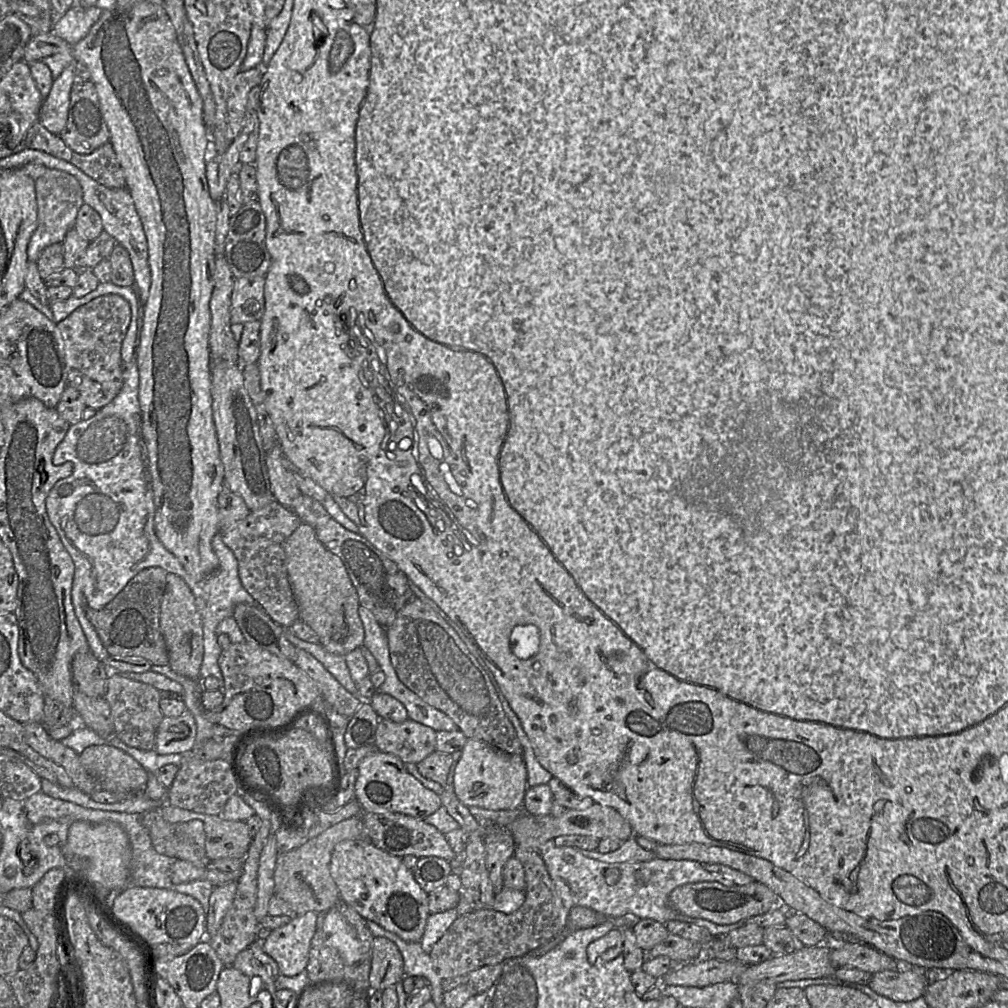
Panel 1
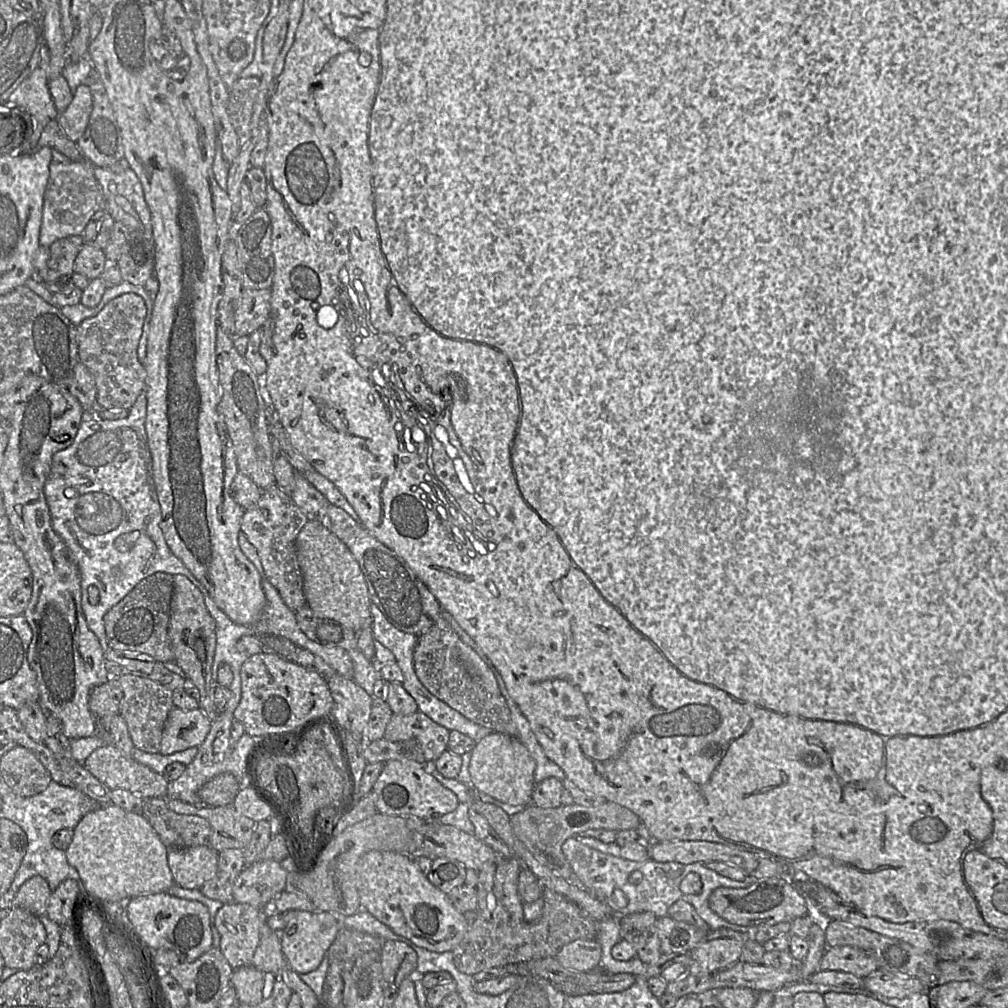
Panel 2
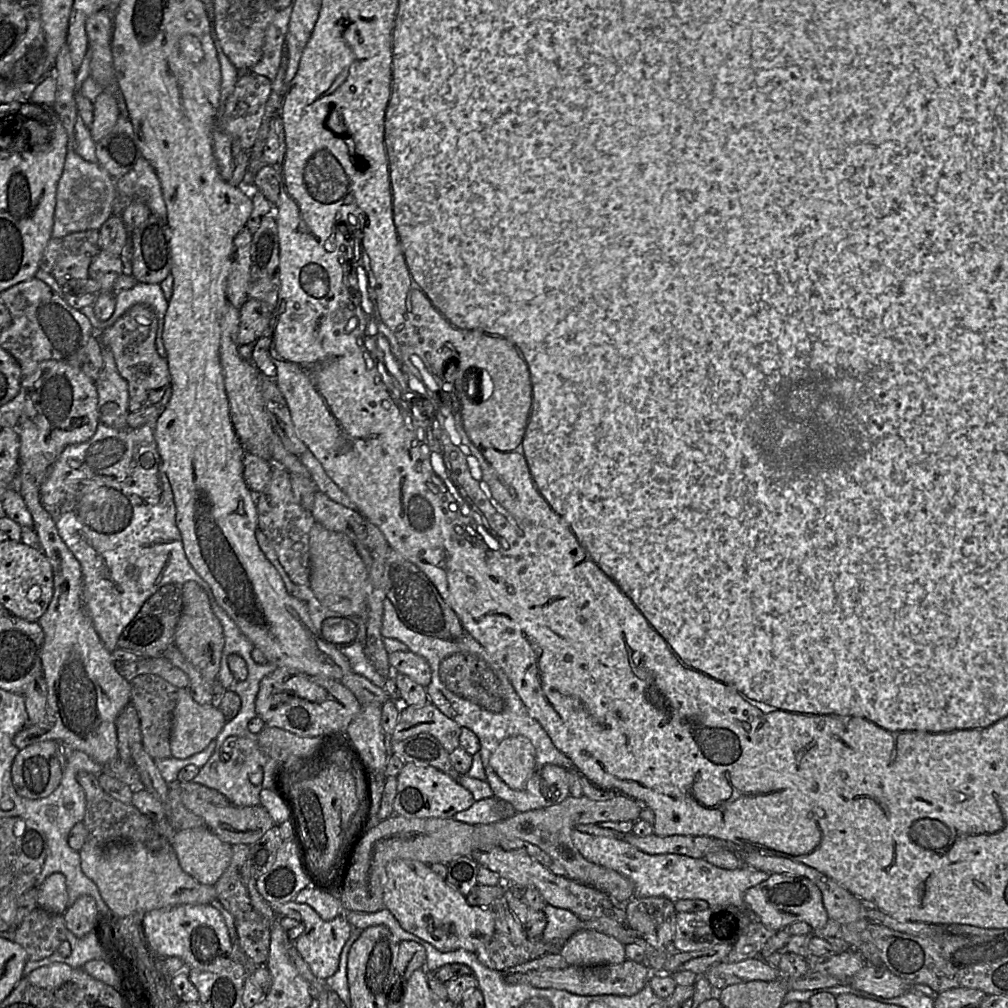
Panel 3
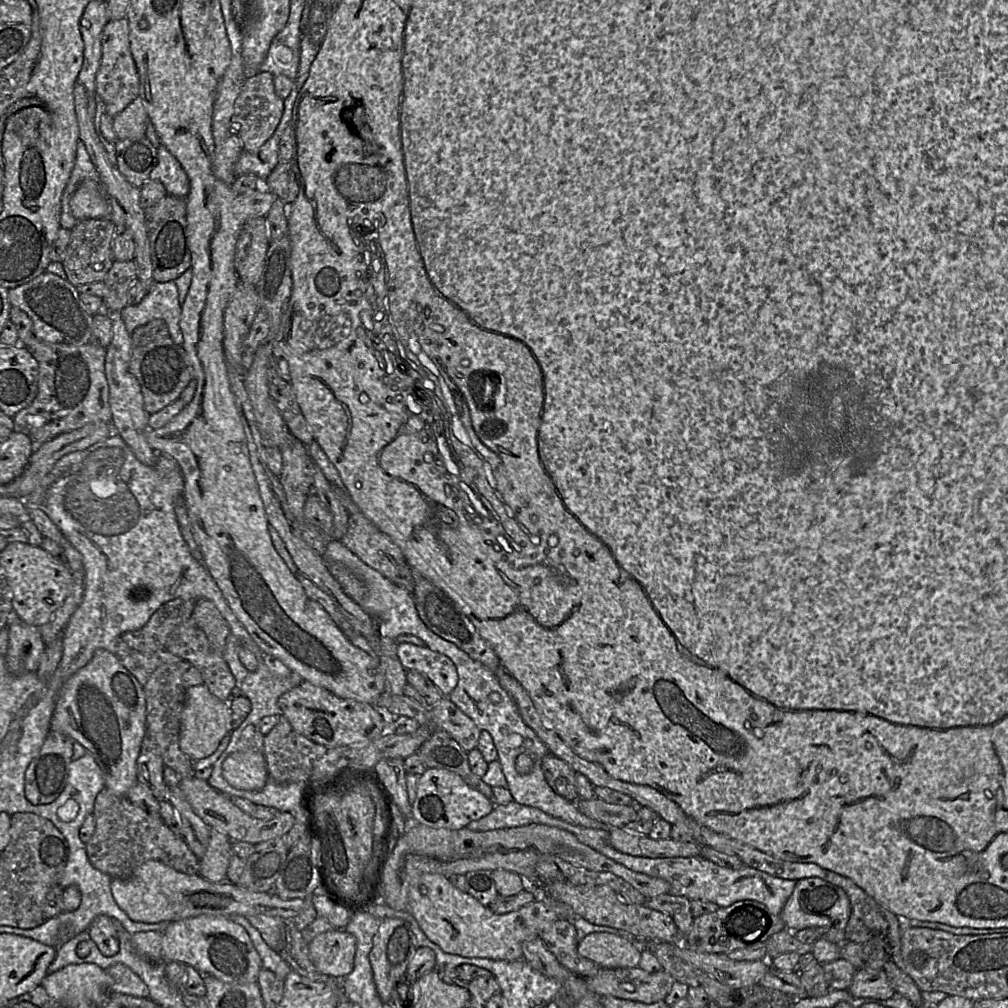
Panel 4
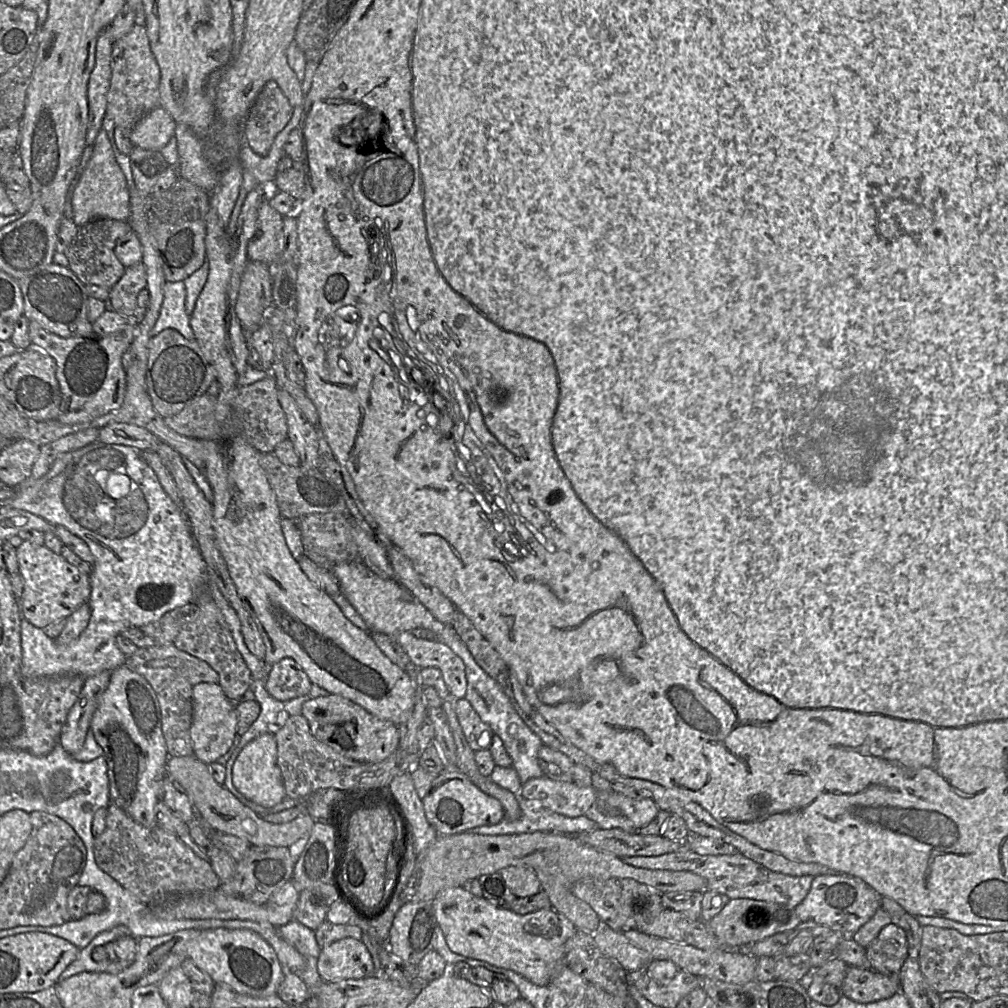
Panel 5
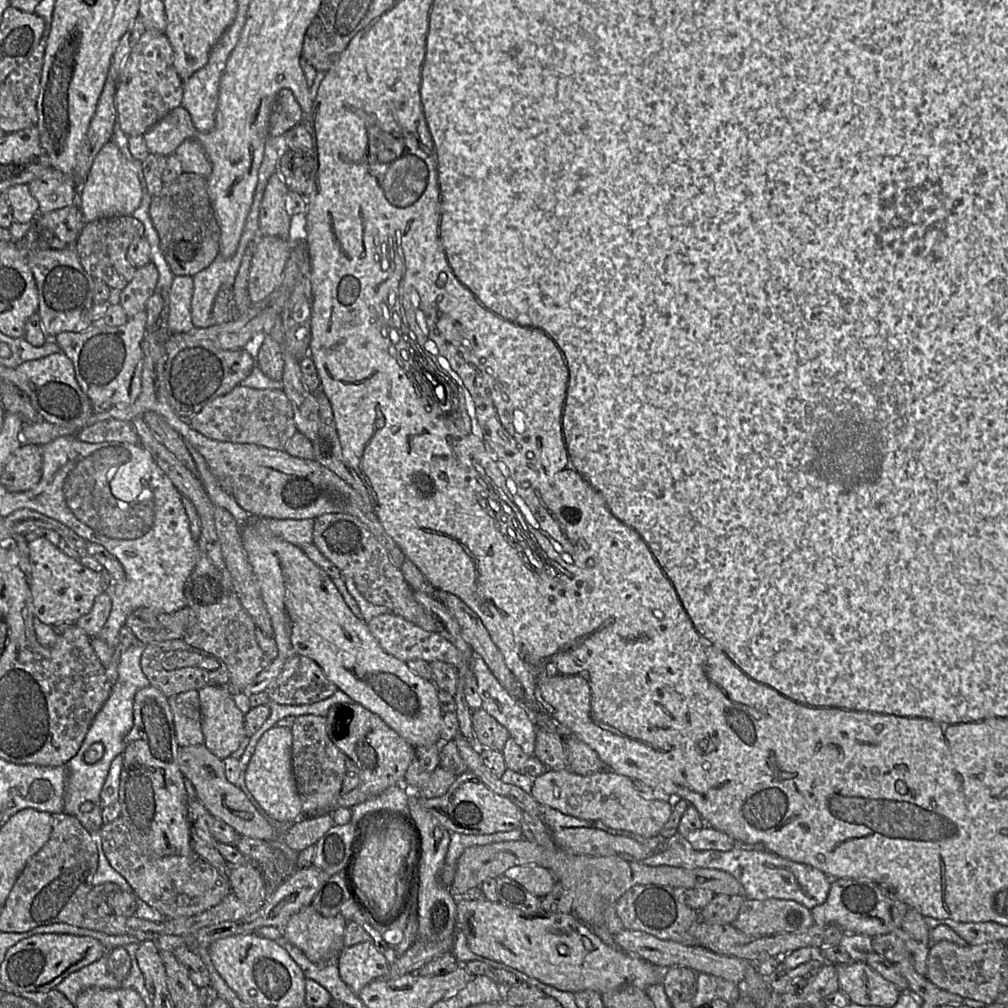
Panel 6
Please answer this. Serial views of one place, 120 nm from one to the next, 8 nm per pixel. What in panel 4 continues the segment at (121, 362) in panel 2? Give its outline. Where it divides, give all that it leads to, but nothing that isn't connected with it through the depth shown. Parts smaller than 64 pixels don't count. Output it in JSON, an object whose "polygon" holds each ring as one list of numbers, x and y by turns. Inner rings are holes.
{"polygon":[[161,319,137,327,131,333,131,342,129,371,140,385,145,410,153,414,180,397,193,380,193,368,185,349,172,340,167,324]]}

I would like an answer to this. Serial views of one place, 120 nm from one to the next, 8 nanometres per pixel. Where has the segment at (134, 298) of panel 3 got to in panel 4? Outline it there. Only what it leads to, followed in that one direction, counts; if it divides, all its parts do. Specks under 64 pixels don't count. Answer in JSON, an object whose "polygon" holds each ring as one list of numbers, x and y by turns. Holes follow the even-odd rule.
{"polygon":[[174,281,153,283,139,303,128,305,120,311,128,332,132,333,151,320,161,319,167,324,172,340,179,345,183,343,179,326,181,314,182,305]]}

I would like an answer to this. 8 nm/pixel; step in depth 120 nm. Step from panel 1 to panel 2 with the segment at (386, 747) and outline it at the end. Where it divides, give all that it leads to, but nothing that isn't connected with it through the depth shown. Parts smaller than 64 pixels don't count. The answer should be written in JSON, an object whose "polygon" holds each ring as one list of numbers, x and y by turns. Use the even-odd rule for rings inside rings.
{"polygon":[[420,711,409,715,391,717,383,738,391,742,416,739,419,741,426,761,435,761,447,750,450,731,431,720]]}

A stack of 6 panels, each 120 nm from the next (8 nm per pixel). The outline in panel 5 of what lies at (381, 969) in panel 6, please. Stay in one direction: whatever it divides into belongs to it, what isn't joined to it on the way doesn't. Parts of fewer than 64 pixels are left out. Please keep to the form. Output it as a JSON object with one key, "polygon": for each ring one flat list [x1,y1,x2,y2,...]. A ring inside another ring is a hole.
{"polygon":[[343,938,321,948,317,971,323,981,332,982,373,976,375,967,361,940]]}

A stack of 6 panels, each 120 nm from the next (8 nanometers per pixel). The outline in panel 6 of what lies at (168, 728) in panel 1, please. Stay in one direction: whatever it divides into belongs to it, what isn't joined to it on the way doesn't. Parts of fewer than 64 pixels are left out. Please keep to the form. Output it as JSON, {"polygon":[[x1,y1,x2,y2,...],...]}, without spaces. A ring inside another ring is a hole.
{"polygon":[[206,686,198,690,205,746,224,760,239,748,246,736,244,714,233,701,227,686]]}

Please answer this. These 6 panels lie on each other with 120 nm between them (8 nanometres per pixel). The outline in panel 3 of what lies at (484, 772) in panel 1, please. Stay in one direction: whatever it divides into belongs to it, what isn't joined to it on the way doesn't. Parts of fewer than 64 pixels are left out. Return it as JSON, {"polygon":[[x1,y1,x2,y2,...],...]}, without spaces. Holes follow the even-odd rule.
{"polygon":[[526,737,505,738,491,754,489,764,511,789,522,790,535,771,535,748]]}

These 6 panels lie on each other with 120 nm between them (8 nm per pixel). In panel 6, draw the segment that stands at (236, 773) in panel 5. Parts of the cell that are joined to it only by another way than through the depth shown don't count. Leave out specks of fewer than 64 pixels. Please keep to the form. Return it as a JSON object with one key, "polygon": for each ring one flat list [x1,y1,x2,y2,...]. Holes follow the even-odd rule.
{"polygon":[[274,726,257,742,245,772,245,784,259,805,274,819,294,823,302,817,302,805,292,771,291,728]]}

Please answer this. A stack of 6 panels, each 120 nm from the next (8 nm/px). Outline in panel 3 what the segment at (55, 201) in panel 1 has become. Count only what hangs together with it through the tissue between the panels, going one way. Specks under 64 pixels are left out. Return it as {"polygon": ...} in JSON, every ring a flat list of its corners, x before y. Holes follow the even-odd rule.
{"polygon":[[69,149,57,186,52,238,62,239,74,232,99,230,114,214,116,199,116,185,111,175,98,162,86,161]]}

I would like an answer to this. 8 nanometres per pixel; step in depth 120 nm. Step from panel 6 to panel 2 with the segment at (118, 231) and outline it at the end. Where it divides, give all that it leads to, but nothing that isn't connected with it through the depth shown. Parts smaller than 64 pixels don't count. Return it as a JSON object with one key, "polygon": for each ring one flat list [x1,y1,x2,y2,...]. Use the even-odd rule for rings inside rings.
{"polygon":[[81,235,61,238,49,246,49,259,43,282,70,279,75,273,75,259,85,244]]}

